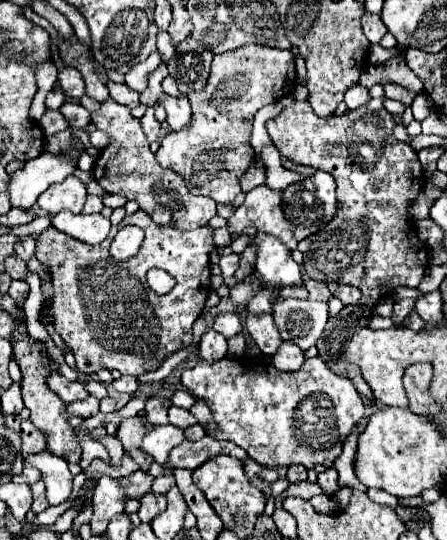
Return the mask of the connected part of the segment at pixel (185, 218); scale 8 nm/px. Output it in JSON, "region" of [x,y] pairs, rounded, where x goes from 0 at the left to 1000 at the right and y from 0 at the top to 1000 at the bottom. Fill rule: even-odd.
{"region":[[[253,183],[226,191],[217,206],[204,209],[204,228],[248,250],[248,269],[235,272],[208,309],[208,324],[239,357],[262,357],[311,376],[311,383],[338,398],[356,417],[383,417],[396,424],[441,424],[468,413],[481,398],[481,372],[463,365],[441,365],[423,357],[405,324],[383,313],[365,313],[338,276],[333,261],[315,243],[315,228],[293,213],[289,198],[266,194]]]}

